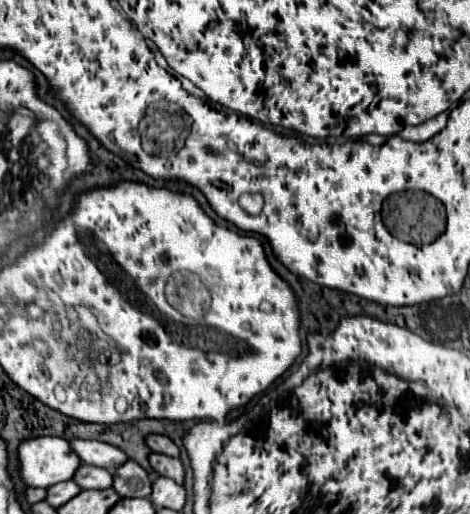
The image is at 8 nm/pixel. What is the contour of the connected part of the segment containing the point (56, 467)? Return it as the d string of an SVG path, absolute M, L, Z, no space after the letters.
M33 437L17 447L19 475L29 487L47 487L59 481L69 481L75 475L79 457L71 453L61 437Z

